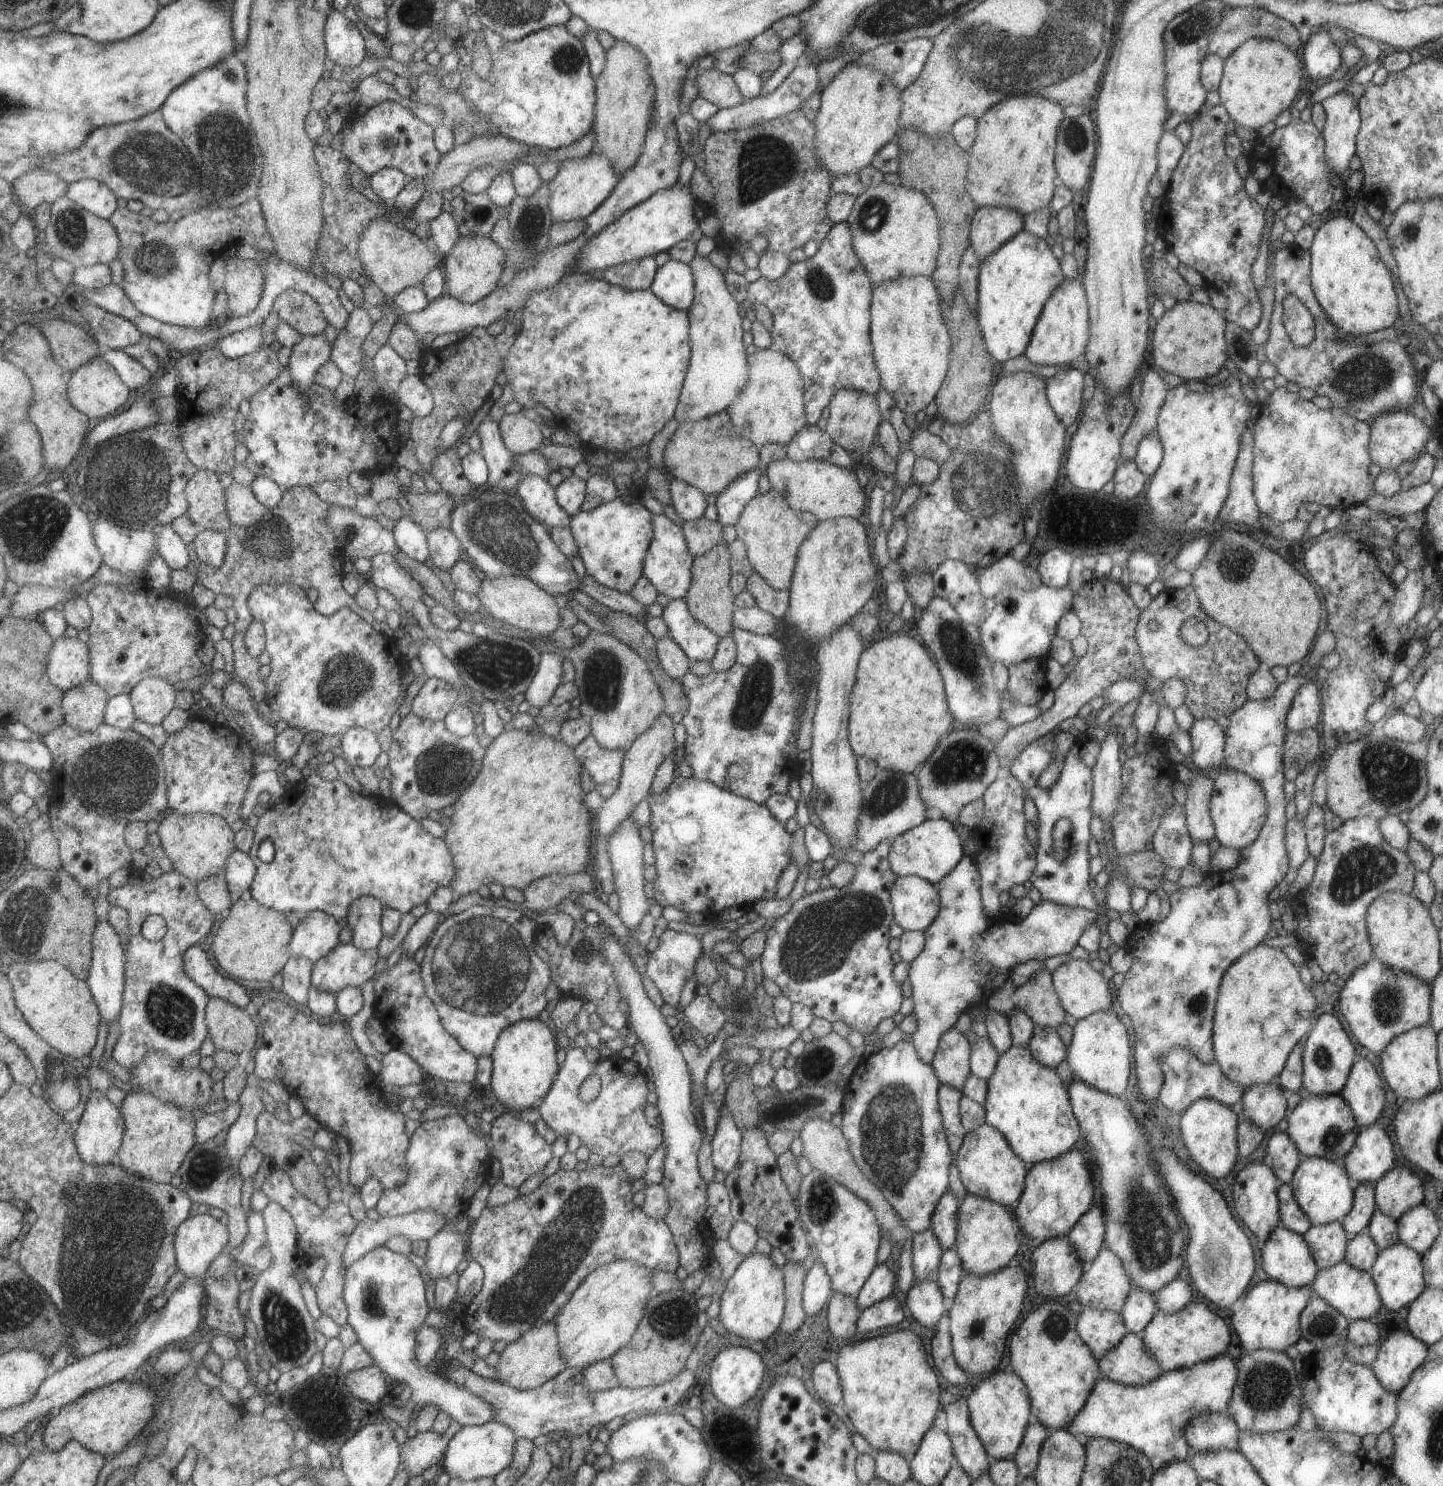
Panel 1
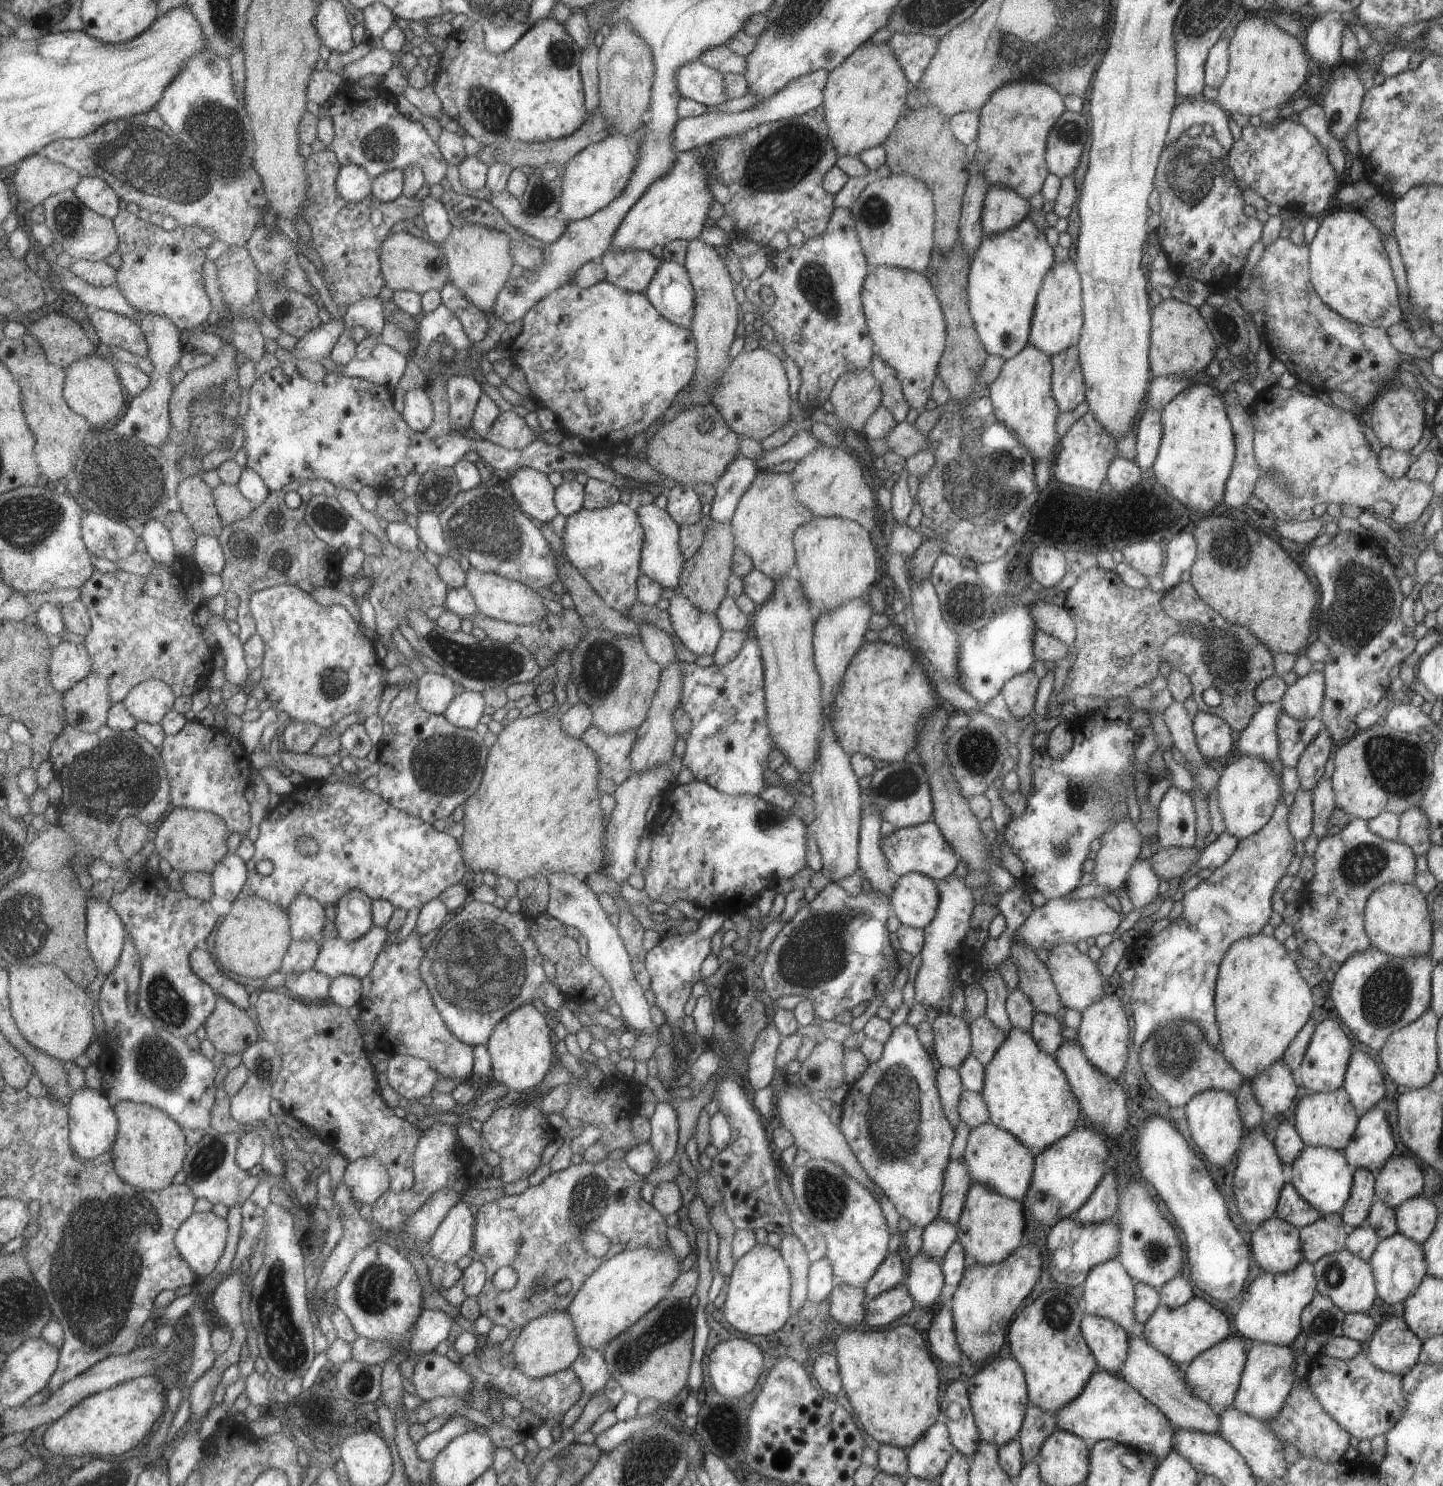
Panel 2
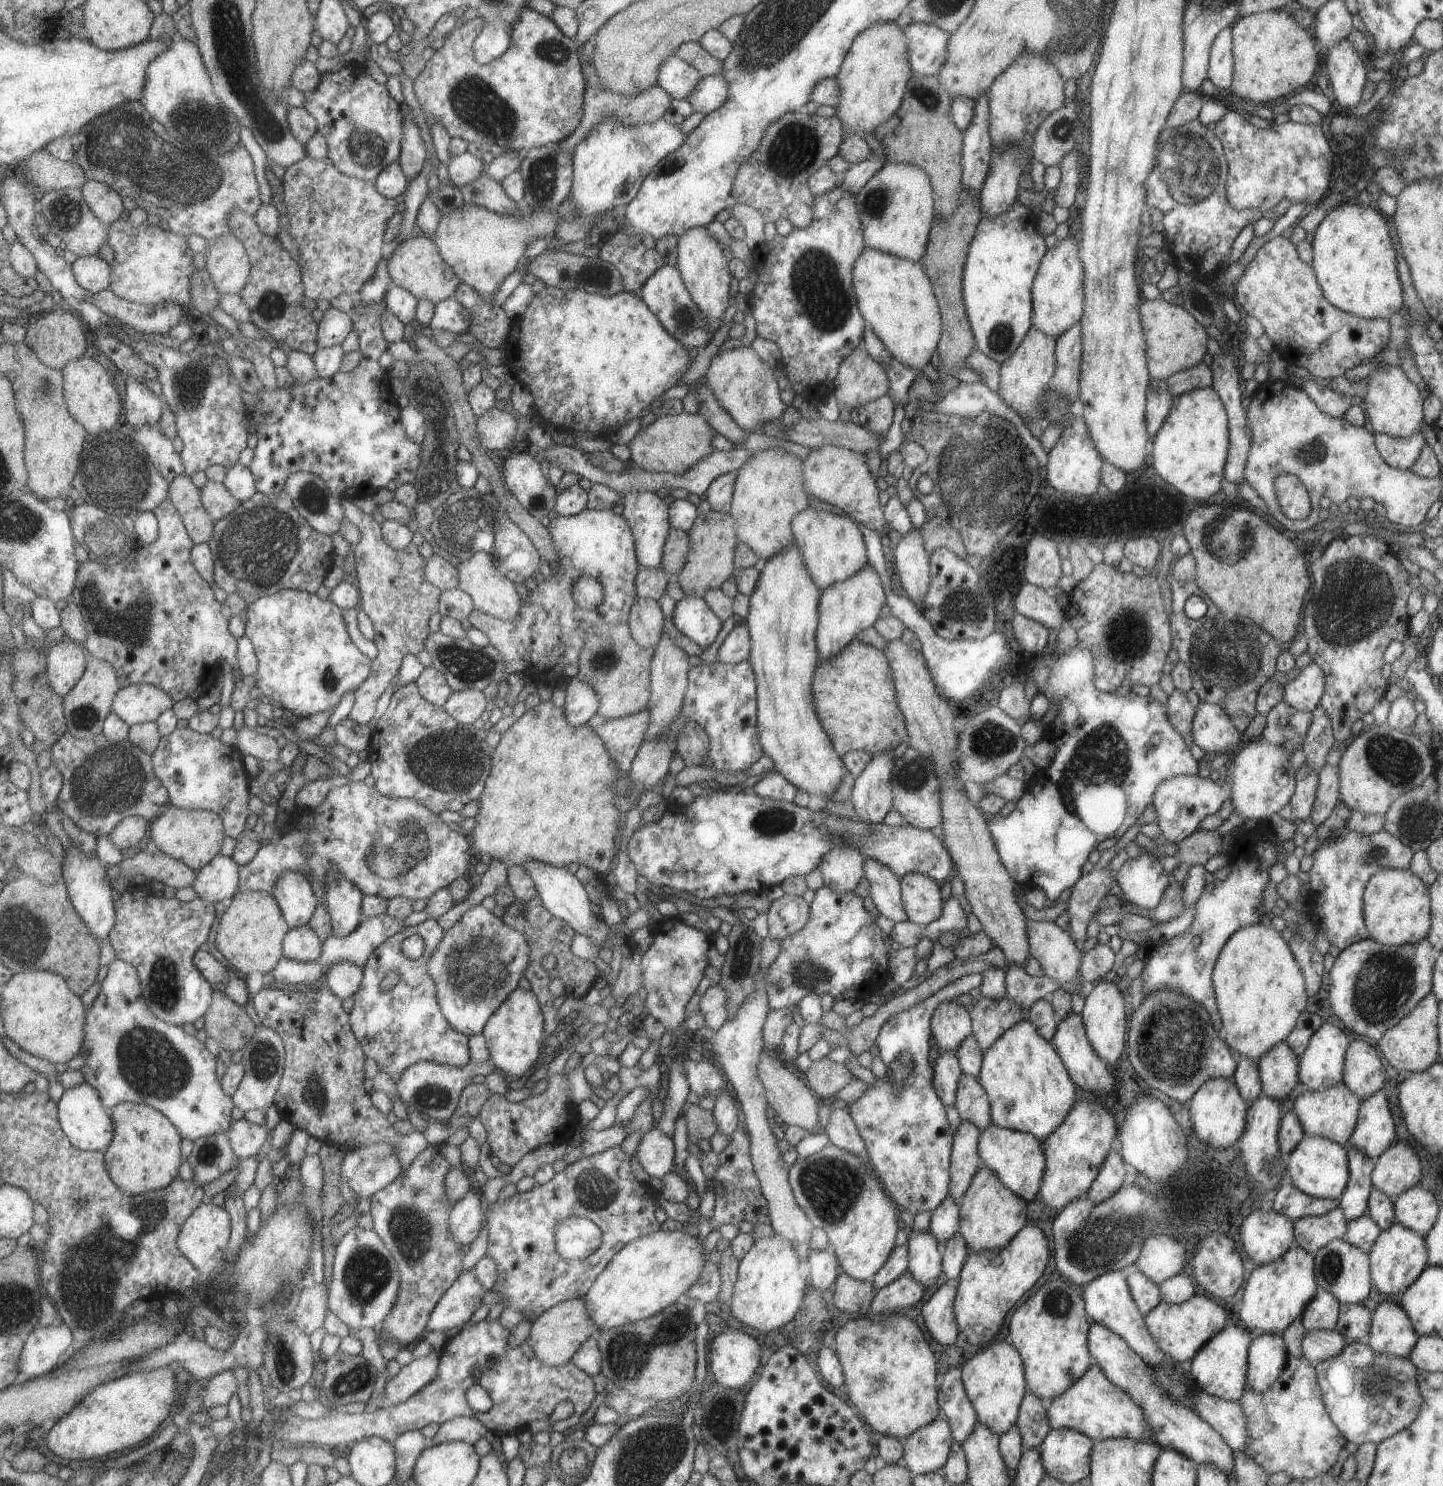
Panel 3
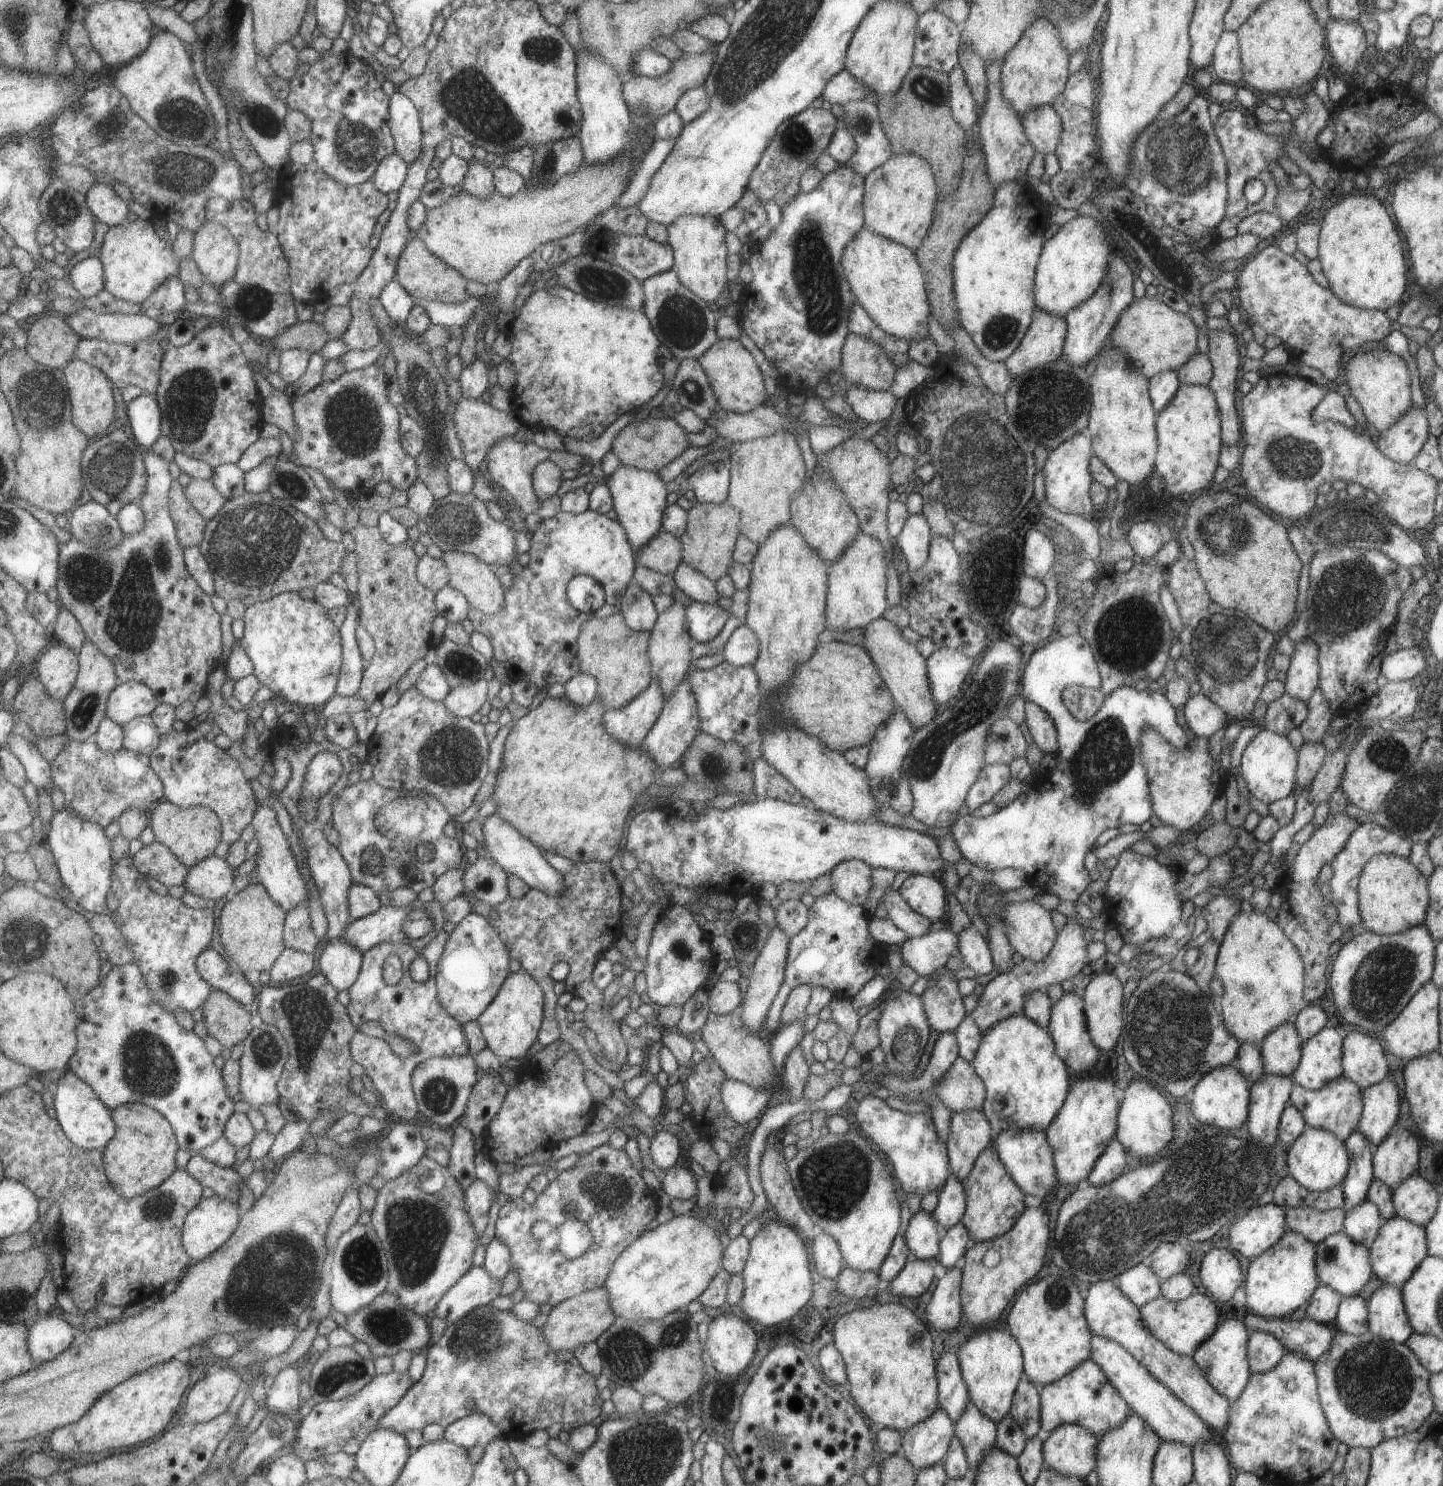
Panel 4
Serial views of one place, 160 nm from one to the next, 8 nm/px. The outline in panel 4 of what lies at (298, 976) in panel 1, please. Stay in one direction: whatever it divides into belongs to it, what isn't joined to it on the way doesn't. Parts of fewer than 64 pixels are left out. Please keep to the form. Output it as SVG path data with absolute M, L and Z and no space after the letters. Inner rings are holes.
M307 900L288 910L284 932L286 946L314 955L320 938L317 938L312 924L312 908Z

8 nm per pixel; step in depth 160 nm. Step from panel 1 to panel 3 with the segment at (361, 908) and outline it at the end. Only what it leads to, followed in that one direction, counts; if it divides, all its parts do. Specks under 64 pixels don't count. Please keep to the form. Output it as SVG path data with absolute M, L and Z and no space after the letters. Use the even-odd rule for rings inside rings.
M341 873L327 875L324 886L334 934L338 937L351 934L365 920L360 911L364 891Z

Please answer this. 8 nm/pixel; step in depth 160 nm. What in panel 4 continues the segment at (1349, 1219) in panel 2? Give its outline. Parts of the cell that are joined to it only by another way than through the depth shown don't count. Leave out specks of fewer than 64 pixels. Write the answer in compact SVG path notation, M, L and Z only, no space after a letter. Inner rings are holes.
M1353 1131L1344 1141L1349 1155L1348 1169L1341 1182L1344 1210L1357 1206L1366 1199L1373 1180L1372 1156L1374 1147L1359 1131Z

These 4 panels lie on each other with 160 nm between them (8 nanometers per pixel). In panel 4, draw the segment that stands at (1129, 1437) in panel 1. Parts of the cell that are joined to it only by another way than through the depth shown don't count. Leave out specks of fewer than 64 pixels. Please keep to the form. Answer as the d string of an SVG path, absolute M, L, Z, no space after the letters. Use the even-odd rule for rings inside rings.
M1224 1320L1215 1327L1213 1334L1209 1335L1194 1351L1192 1359L1205 1375L1207 1382L1221 1396L1229 1402L1234 1401L1238 1394L1245 1388L1246 1382L1251 1375L1248 1369L1246 1344L1249 1330L1243 1321ZM1091 1358L1085 1359L1080 1365L1074 1366L1067 1374L1061 1378L1038 1387L1039 1400L1041 1402L1041 1427L1047 1432L1051 1432L1057 1426L1069 1423L1081 1426L1090 1430L1098 1439L1106 1430L1111 1430L1120 1422L1125 1420L1130 1408L1121 1398L1121 1395L1111 1386L1099 1365Z

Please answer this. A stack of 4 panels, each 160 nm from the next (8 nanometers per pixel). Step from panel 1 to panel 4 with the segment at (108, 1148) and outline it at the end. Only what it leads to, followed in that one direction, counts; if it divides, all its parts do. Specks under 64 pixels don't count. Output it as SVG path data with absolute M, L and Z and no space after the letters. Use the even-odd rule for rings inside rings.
M70 1068L62 1072L57 1088L53 1091L57 1119L68 1137L85 1150L104 1150L116 1137L117 1125L112 1110L88 1082L81 1080Z

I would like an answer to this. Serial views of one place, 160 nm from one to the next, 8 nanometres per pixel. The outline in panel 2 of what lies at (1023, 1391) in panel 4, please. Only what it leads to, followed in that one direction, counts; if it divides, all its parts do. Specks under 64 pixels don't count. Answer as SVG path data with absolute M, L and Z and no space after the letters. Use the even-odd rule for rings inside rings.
M1029 1402L1020 1426L1018 1437L1023 1462L1037 1460L1040 1446L1046 1438L1056 1429L1054 1414L1041 1410L1038 1406Z

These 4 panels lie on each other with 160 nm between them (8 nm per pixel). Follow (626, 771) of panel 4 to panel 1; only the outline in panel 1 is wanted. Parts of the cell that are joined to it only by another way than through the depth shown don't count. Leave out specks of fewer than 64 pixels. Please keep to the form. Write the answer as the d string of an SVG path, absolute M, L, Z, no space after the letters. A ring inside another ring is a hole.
M511 728L493 738L484 748L481 768L472 785L453 802L450 823L442 836L456 868L453 881L448 885L455 897L477 893L482 884L523 891L533 880L546 875L568 876L585 871L592 856L589 844L593 838L593 825L590 824L593 821L583 804L585 792L579 783L582 773L572 748L566 746L559 735L550 738L543 733Z

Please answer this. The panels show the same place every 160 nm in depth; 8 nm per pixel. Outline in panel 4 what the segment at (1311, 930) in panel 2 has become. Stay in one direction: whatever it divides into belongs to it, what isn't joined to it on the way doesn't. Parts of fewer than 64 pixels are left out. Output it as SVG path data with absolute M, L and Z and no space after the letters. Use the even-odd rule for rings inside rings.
M1359 823L1353 832L1346 839L1345 846L1335 855L1335 858L1329 863L1333 870L1331 879L1324 886L1325 899L1337 909L1337 920L1343 932L1352 932L1354 936L1364 930L1361 926L1362 920L1358 911L1358 894L1356 886L1358 885L1359 873L1362 866L1373 855L1376 854L1394 854L1401 858L1408 858L1410 838L1399 836L1391 829L1383 828L1379 823Z

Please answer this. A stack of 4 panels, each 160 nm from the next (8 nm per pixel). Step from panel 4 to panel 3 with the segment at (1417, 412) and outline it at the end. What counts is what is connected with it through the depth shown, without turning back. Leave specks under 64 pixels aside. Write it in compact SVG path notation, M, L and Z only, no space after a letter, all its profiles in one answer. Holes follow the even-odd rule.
M1418 430L1404 437L1374 433L1374 445L1380 457L1396 469L1409 469L1425 443Z

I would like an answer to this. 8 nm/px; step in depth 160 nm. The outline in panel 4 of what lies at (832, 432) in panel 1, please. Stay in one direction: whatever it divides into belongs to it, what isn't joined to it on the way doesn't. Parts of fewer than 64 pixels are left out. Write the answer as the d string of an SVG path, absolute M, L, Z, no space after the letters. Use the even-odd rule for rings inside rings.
M847 333L842 344L841 385L855 383L865 388L887 391L896 368L887 352L870 338Z

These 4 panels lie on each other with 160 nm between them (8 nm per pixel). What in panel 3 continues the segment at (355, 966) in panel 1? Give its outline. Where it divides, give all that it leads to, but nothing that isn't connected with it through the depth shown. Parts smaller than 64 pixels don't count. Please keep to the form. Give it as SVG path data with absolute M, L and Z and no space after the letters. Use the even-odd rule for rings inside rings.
M389 913L380 914L365 918L351 934L341 937L333 934L324 942L319 962L326 969L343 961L357 963L363 969L378 946L407 928L403 920Z

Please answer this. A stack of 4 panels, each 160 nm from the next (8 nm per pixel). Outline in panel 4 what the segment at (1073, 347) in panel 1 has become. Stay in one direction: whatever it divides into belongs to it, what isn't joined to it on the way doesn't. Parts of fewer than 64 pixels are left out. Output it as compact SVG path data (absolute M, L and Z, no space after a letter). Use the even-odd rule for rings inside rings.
M1077 215L1062 224L1057 232L1042 244L1042 249L1034 272L1035 306L1048 313L1065 316L1074 306L1081 304L1101 284L1112 255L1111 234L1097 220L1089 216Z

